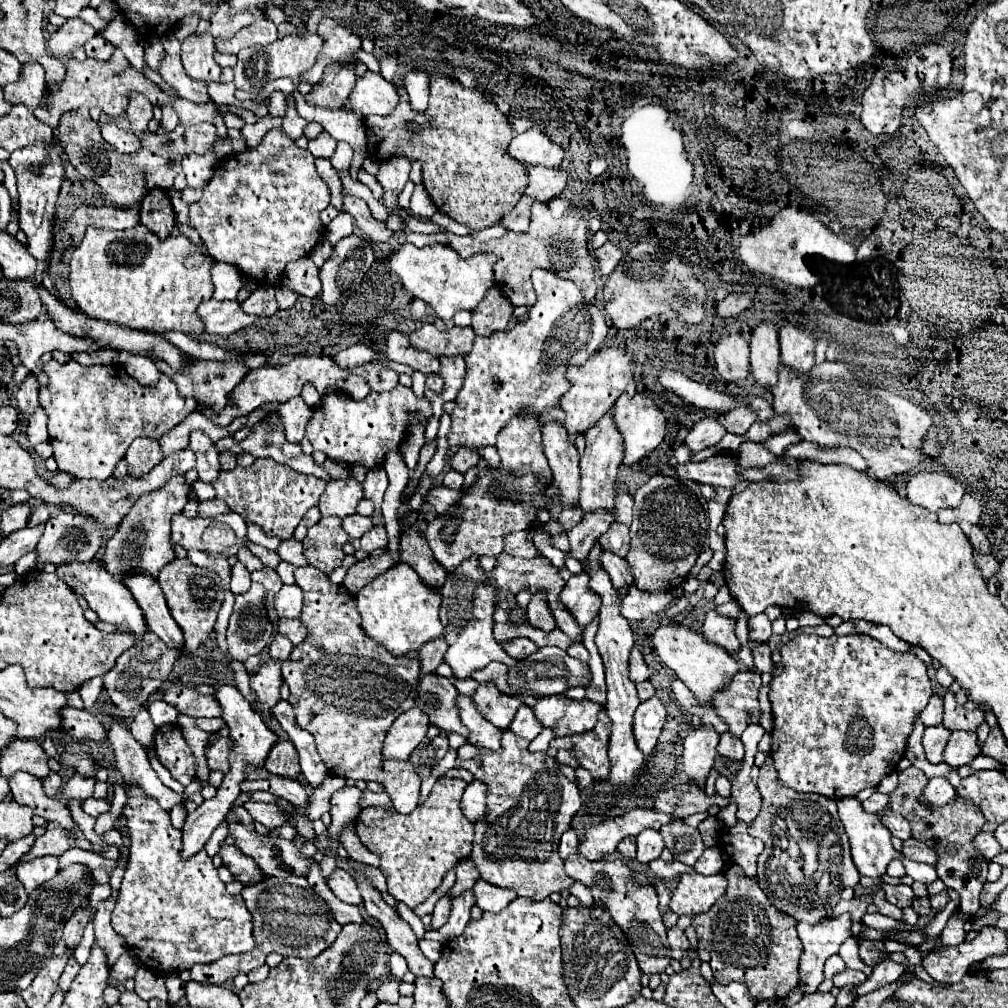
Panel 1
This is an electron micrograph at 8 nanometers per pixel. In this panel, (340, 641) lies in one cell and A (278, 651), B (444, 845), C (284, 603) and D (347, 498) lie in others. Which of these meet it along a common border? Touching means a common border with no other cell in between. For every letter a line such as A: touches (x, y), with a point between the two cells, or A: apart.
A: touches (289, 655)
B: touches (406, 813)
C: touches (302, 597)
D: apart

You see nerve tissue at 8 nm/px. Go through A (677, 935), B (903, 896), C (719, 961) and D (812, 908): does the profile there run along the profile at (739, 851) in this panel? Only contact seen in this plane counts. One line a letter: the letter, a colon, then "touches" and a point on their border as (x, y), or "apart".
A: apart
B: apart
C: touches (743, 870)
D: touches (759, 852)

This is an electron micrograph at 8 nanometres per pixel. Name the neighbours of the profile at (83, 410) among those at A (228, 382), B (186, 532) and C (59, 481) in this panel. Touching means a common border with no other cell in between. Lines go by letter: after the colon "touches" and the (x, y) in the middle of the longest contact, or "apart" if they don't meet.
A: touches (179, 392)
B: apart
C: touches (68, 472)

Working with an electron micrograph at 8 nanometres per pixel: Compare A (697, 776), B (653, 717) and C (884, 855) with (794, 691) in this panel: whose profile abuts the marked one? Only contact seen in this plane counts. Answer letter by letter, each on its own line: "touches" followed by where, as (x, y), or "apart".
A: apart
B: apart
C: touches (846, 797)

